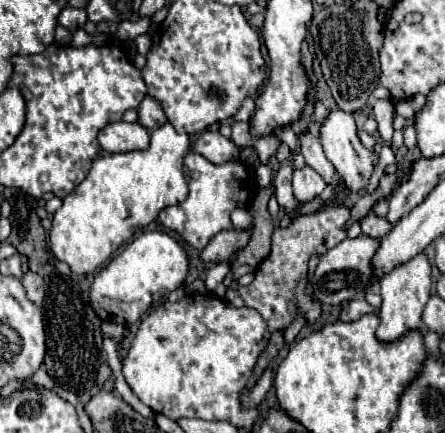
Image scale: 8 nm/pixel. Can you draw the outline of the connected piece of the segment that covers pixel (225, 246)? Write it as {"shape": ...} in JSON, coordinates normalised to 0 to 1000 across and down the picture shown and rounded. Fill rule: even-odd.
{"shape":[[[501,531],[492,536],[452,582],[452,600],[456,605],[510,605],[528,582],[537,582],[542,573],[555,568],[560,550],[564,550],[569,531]]]}

